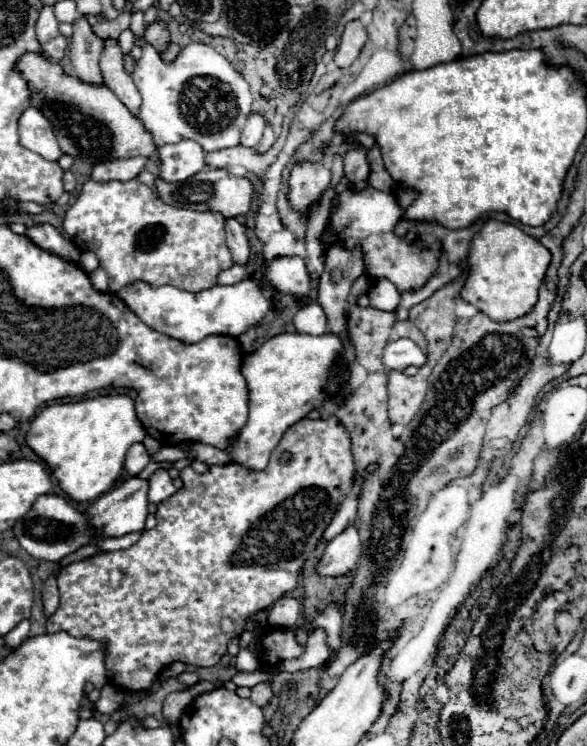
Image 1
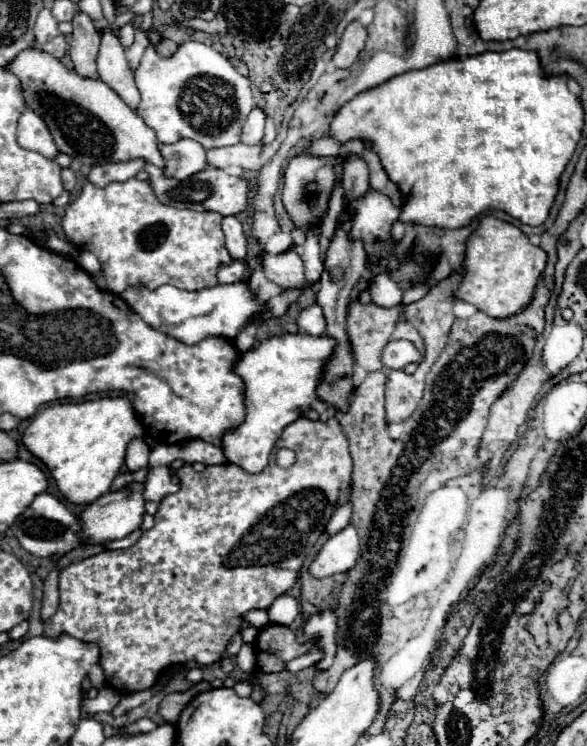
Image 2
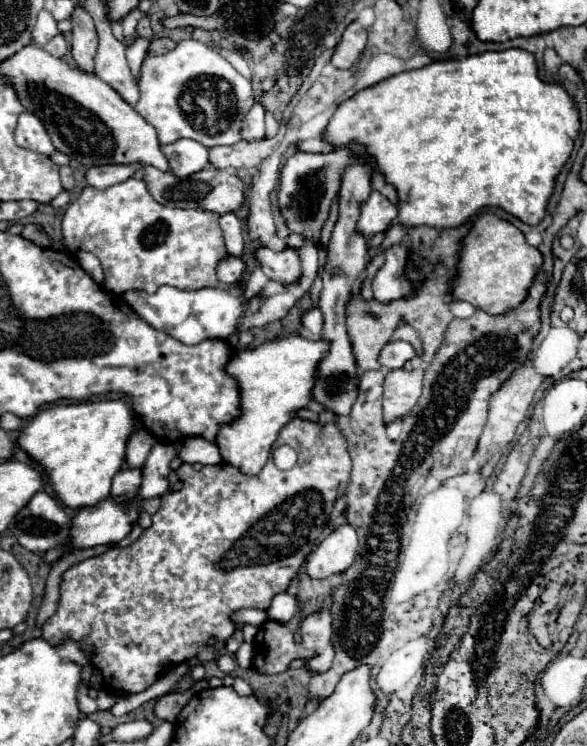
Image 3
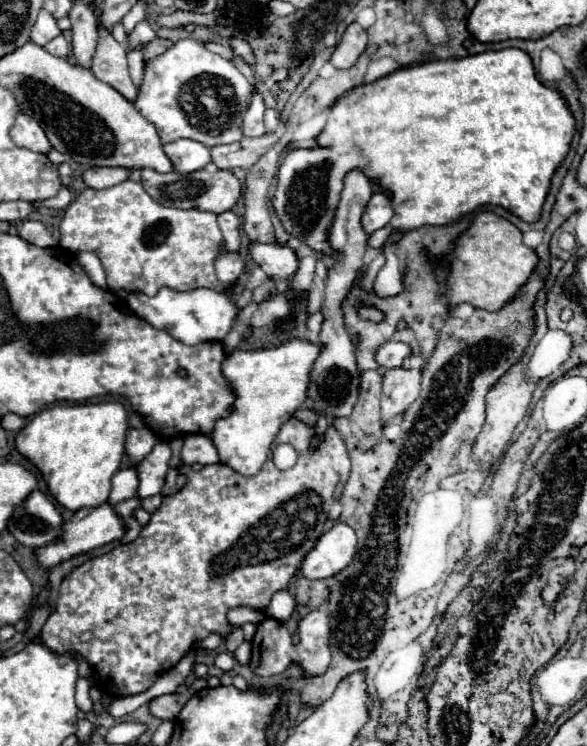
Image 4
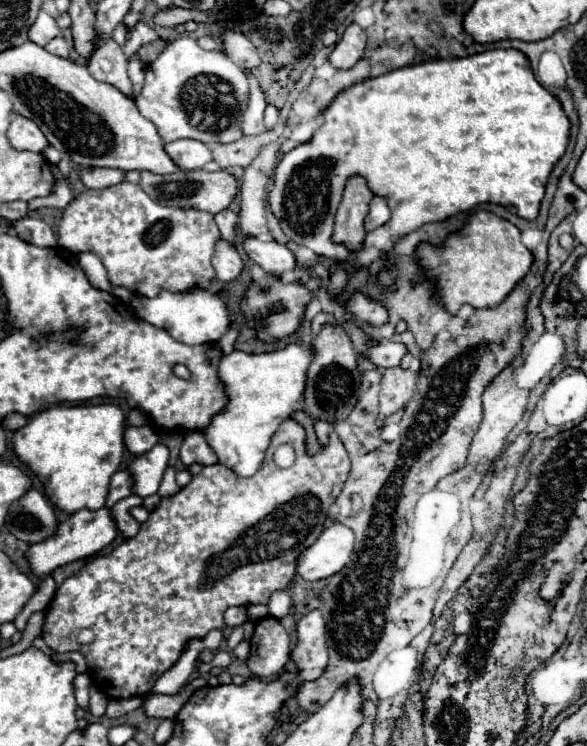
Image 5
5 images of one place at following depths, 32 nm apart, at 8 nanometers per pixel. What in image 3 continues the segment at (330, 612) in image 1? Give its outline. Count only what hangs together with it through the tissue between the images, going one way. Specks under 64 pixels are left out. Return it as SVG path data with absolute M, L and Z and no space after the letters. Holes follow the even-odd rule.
M320 610L314 612L310 616L306 616L300 624L300 634L302 634L302 642L300 642L300 656L312 656L312 660L308 660L308 670L314 670L318 674L326 672L332 664L334 658L334 650L332 650L332 616L328 610Z

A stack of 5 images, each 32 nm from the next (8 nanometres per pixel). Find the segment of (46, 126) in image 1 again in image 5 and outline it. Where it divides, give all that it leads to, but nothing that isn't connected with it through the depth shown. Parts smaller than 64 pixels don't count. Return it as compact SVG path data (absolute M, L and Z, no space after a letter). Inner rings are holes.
M14 116L8 128L8 140L12 148L28 150L28 152L42 152L48 146L48 140L40 132L40 128L24 116Z

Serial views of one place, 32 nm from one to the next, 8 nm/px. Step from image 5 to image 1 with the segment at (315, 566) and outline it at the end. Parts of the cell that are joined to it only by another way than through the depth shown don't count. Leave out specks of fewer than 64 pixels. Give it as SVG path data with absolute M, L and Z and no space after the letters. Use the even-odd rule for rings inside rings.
M348 526L344 532L334 536L326 544L320 560L316 562L316 574L318 576L348 574L350 570L356 568L360 552L362 548L360 548L358 530L354 526Z

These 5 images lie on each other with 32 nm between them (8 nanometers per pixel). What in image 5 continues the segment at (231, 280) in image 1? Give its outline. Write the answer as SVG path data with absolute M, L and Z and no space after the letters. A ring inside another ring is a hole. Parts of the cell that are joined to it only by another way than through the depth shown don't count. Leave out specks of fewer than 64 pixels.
M220 238L216 242L216 250L214 250L214 256L212 256L212 266L214 266L216 278L220 282L230 282L240 274L242 258L238 256L236 248L232 248L226 240Z

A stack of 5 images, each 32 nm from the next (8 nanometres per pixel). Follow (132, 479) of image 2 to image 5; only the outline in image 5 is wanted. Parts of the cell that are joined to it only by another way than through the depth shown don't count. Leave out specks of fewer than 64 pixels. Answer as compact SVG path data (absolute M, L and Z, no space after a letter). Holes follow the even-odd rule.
M118 470L112 480L110 480L110 490L108 490L108 496L106 496L106 504L108 508L112 508L118 500L126 498L132 494L132 480L130 480L130 474L124 472L124 470Z

